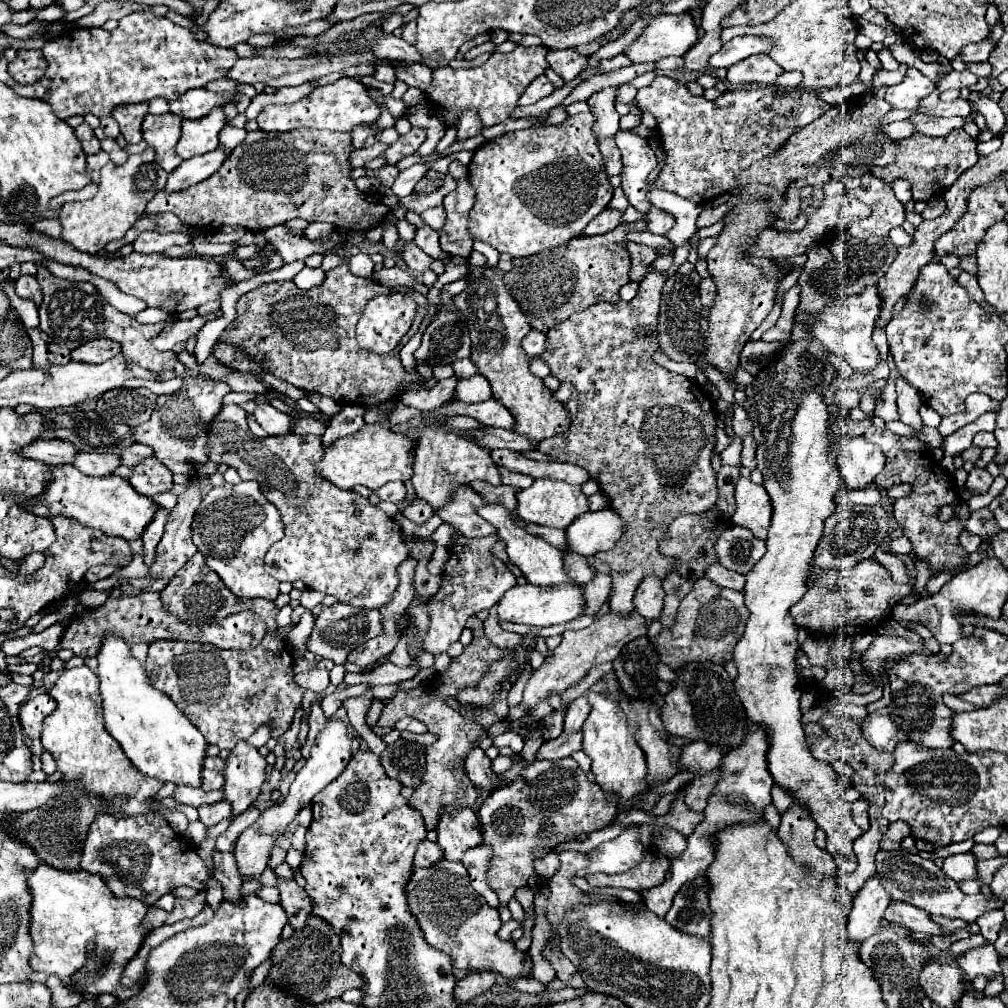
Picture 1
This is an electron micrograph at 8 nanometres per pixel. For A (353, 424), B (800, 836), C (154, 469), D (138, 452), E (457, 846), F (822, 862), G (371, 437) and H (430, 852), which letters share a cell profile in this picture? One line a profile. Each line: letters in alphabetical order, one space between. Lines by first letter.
A
B F
C
D
E
G
H

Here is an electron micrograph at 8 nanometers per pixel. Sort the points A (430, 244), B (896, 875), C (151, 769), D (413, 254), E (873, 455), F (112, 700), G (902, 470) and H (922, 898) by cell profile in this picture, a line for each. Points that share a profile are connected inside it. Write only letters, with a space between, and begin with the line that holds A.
A
B H
C F
D
E
G

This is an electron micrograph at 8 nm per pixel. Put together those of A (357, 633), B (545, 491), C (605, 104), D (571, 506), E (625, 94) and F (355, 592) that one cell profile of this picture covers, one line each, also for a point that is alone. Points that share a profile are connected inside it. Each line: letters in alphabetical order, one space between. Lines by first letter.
A
B D
C
E
F

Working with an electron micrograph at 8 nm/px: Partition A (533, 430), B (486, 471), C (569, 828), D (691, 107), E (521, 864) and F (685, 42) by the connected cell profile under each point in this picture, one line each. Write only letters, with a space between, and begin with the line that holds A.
A
B
C E
D
F

